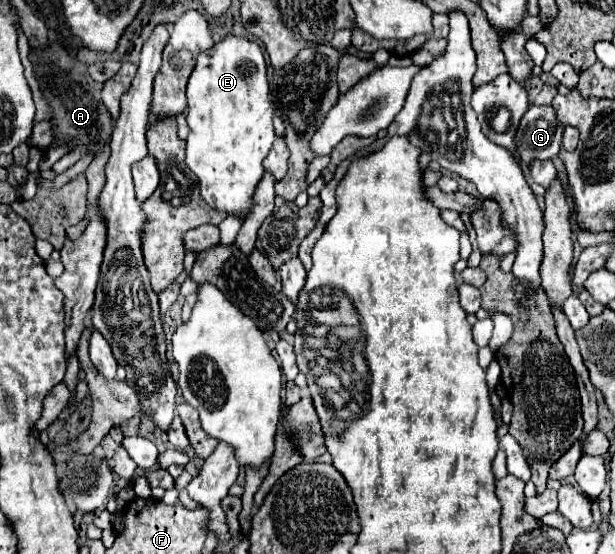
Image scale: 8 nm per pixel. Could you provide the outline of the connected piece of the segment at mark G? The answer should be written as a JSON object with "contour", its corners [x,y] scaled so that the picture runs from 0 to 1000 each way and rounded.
{"contour":[[[896,188],[863,191],[857,206],[847,213],[844,235],[837,242],[841,274],[850,285],[850,296],[860,300],[867,285],[902,285],[912,271],[915,231],[919,227],[909,220]]]}

